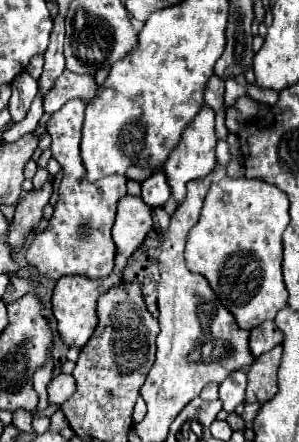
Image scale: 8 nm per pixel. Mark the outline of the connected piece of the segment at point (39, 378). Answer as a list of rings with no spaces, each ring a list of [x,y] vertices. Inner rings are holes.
[[[48,358],[46,360],[46,366],[42,366],[42,370],[36,370],[34,372],[34,390],[38,392],[38,398],[40,398],[38,410],[44,410],[48,406],[48,402],[46,402],[48,400],[46,386],[48,386],[48,382],[52,378],[52,370],[54,370],[54,364],[52,364],[52,358]]]

